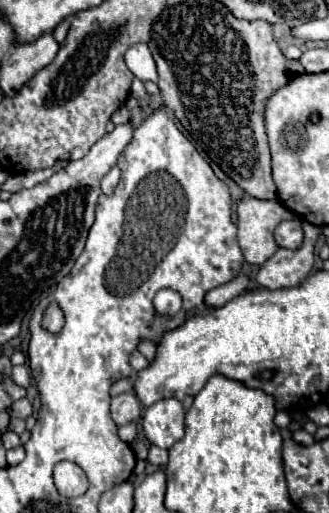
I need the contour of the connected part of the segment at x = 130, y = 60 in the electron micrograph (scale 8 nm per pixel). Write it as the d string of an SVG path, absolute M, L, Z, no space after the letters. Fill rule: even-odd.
M135 43L125 51L125 63L131 73L141 81L157 81L157 67L145 43Z

